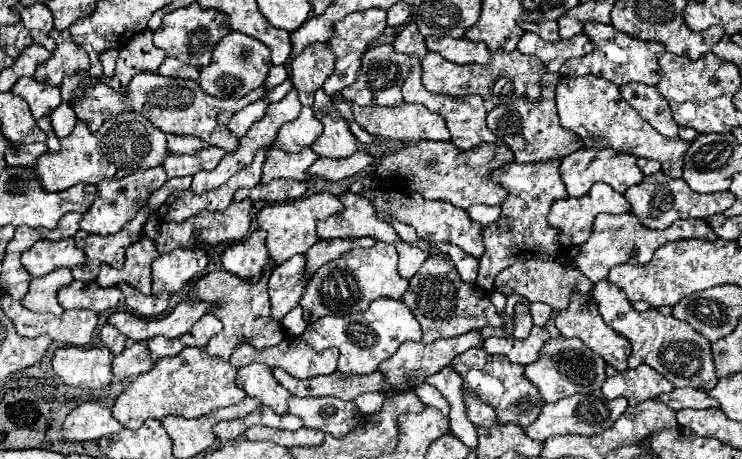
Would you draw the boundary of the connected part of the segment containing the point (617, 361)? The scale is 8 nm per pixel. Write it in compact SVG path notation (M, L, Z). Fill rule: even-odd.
M574 292L570 296L570 304L568 308L560 310L558 316L556 316L556 328L560 330L560 334L564 338L580 338L592 352L596 352L598 356L602 356L606 360L606 364L614 366L616 370L628 370L628 356L630 356L630 342L616 334L600 316L598 308L596 308L596 300L592 294L580 294L580 292ZM588 300L590 300L590 310L588 310Z

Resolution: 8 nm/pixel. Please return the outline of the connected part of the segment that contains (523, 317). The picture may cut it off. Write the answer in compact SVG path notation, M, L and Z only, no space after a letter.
M519 302L515 306L515 317L513 337L516 339L525 339L529 336L531 329L533 328L532 315L528 304Z

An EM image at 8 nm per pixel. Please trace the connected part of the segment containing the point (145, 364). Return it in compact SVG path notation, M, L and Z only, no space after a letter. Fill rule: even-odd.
M132 342L130 348L126 348L124 352L120 352L118 356L114 356L112 372L120 380L122 378L130 378L130 376L134 380L142 372L148 372L152 366L154 366L154 358L152 358L150 350L146 348L146 344Z

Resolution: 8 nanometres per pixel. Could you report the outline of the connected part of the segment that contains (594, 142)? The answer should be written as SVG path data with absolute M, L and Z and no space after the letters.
M594 76L562 78L556 88L556 104L562 128L576 132L584 140L586 148L614 148L636 158L652 158L662 164L662 172L666 172L666 176L674 180L682 176L682 160L690 148L690 142L680 140L678 136L664 138L658 134L634 112L634 108L626 104L626 100L622 100L616 84Z

